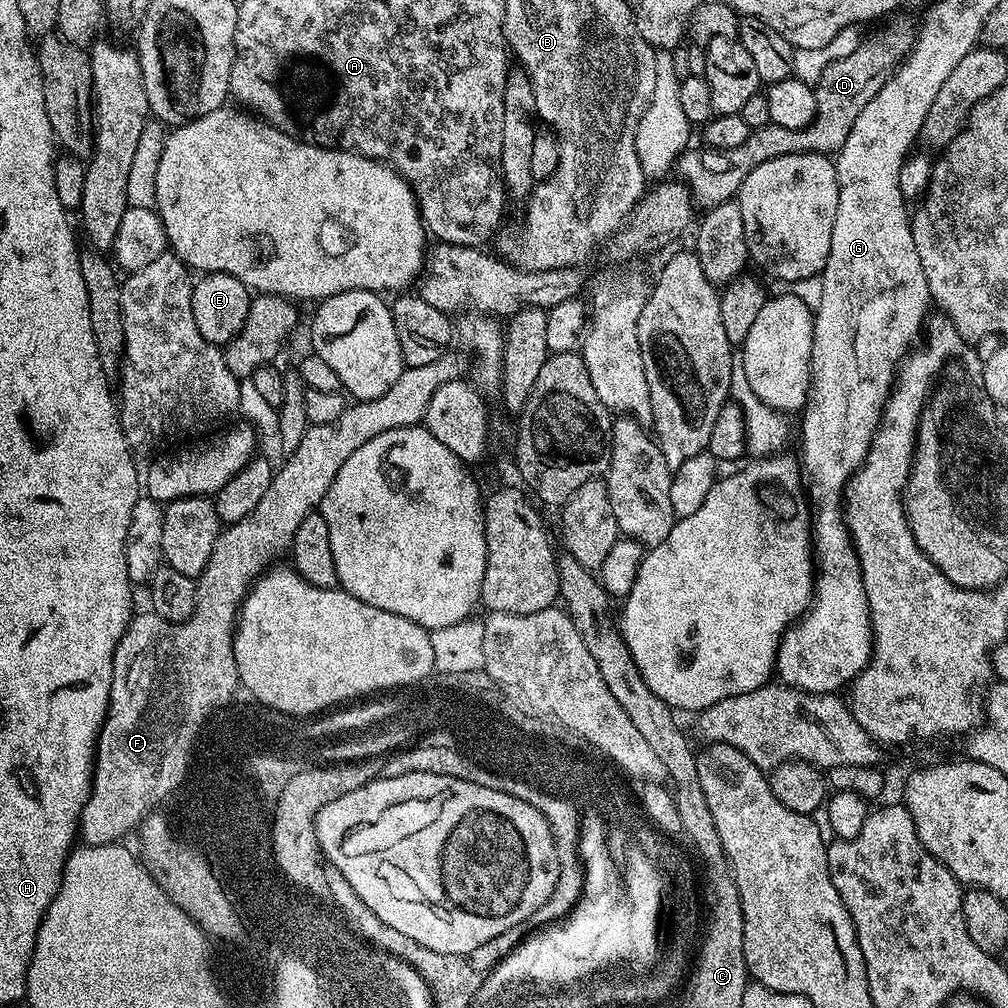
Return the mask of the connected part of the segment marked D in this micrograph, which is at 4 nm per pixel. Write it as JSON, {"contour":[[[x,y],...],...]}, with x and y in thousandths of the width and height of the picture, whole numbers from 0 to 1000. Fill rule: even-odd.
{"contour":[[[886,19],[884,22],[886,24],[881,24],[878,28],[873,28],[870,32],[865,32],[849,49],[838,51],[837,55],[825,60],[823,65],[819,65],[819,69],[815,69],[815,77],[808,84],[810,89],[810,116],[806,119],[805,123],[800,127],[793,127],[792,129],[780,129],[779,127],[772,127],[769,125],[763,125],[760,127],[747,127],[742,132],[740,141],[736,141],[736,145],[728,145],[728,149],[712,149],[711,147],[703,147],[701,145],[693,145],[694,147],[689,147],[689,145],[684,146],[680,149],[676,155],[671,158],[669,164],[669,171],[672,176],[678,182],[682,183],[684,190],[687,191],[687,197],[691,203],[695,202],[695,207],[701,208],[703,206],[711,206],[713,202],[718,202],[722,198],[727,197],[733,191],[736,181],[740,181],[740,177],[744,173],[744,169],[748,169],[752,165],[756,165],[756,161],[764,161],[764,157],[776,157],[780,153],[800,153],[801,151],[815,151],[818,153],[828,153],[835,149],[835,145],[839,145],[839,137],[843,134],[843,129],[847,126],[847,120],[850,119],[851,113],[855,113],[855,105],[859,105],[859,101],[863,101],[863,97],[867,97],[871,93],[871,89],[875,89],[875,85],[879,82],[882,75],[888,72],[891,64],[900,57],[901,53],[905,51],[905,46],[909,42],[909,33],[910,29],[907,27],[907,24],[904,24],[901,20],[889,20]]]}

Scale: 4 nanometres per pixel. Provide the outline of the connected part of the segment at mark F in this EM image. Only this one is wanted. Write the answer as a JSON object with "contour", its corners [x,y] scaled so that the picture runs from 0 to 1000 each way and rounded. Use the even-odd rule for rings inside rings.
{"contour":[[[445,347],[438,351],[438,355],[435,355],[435,359],[427,359],[424,363],[411,363],[410,365],[402,364],[399,371],[395,371],[395,379],[391,379],[391,383],[387,383],[387,387],[383,387],[383,391],[379,391],[379,395],[371,395],[370,397],[358,397],[349,399],[341,406],[341,410],[331,419],[319,419],[318,421],[307,421],[300,431],[300,438],[296,441],[296,446],[292,450],[285,453],[281,457],[282,461],[275,463],[270,470],[268,478],[268,486],[264,486],[264,490],[260,490],[260,494],[256,498],[256,502],[252,502],[252,506],[248,506],[248,510],[244,510],[244,514],[240,514],[236,518],[225,521],[219,527],[218,532],[214,536],[212,546],[208,550],[208,558],[204,558],[204,562],[200,565],[200,569],[194,575],[194,600],[192,601],[192,609],[183,619],[167,619],[159,621],[163,623],[155,623],[157,620],[157,612],[154,607],[144,606],[144,611],[139,609],[132,610],[127,616],[127,623],[121,629],[121,633],[117,637],[117,641],[113,645],[113,653],[111,654],[111,672],[109,673],[109,688],[107,689],[107,707],[103,713],[103,718],[99,722],[99,731],[95,733],[95,752],[91,764],[91,786],[87,789],[87,795],[83,798],[83,803],[79,809],[79,816],[77,818],[78,828],[81,830],[84,838],[89,837],[113,837],[122,834],[123,828],[127,824],[134,822],[139,814],[144,810],[152,805],[151,794],[155,794],[155,790],[163,790],[163,786],[167,786],[167,782],[171,782],[171,778],[175,778],[175,774],[179,774],[179,770],[183,770],[183,754],[187,754],[187,734],[190,734],[190,726],[194,726],[194,718],[198,718],[198,710],[202,710],[202,706],[206,706],[206,702],[210,702],[210,698],[218,698],[218,694],[226,694],[226,687],[230,687],[233,677],[236,681],[239,680],[240,673],[220,673],[220,665],[238,665],[236,659],[228,659],[226,657],[226,647],[220,651],[220,639],[206,639],[206,645],[200,643],[200,639],[194,639],[194,621],[192,619],[202,619],[202,617],[212,617],[212,619],[224,619],[224,623],[228,625],[226,619],[236,619],[238,607],[238,598],[242,595],[242,590],[246,587],[246,582],[253,580],[258,572],[267,566],[268,561],[278,551],[285,549],[290,542],[292,534],[292,526],[296,526],[296,522],[300,519],[300,514],[304,514],[304,510],[314,507],[317,499],[321,497],[323,486],[327,486],[327,478],[331,478],[331,474],[335,470],[335,466],[339,466],[339,458],[343,458],[343,454],[347,454],[347,450],[351,450],[351,446],[356,446],[359,442],[363,442],[363,438],[367,438],[367,435],[375,435],[375,431],[379,431],[383,427],[395,427],[396,425],[411,425],[420,418],[423,411],[423,403],[427,403],[427,395],[431,395],[431,387],[435,387],[435,383],[442,383],[442,379],[447,377],[455,377],[461,372],[462,357],[452,350],[452,347]]]}

